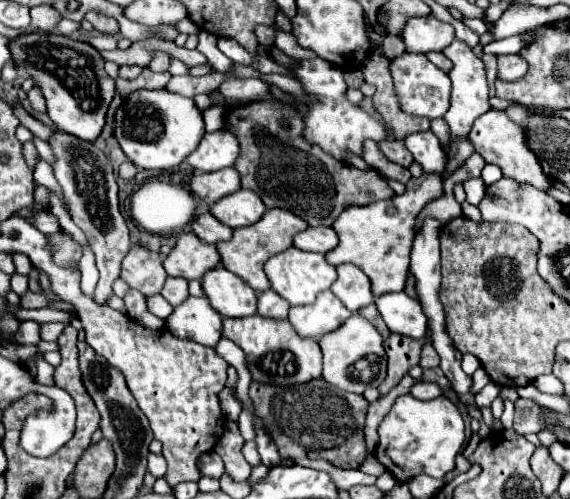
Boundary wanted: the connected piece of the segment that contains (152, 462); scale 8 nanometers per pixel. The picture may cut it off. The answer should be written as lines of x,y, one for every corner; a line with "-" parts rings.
149,454
147,464
149,464
149,472
151,472
155,478
161,478
161,476
165,474
165,462
163,462
161,456
157,456
157,454

